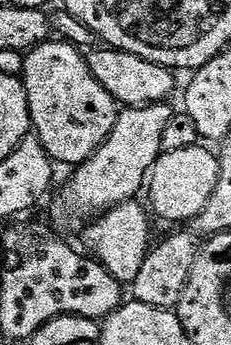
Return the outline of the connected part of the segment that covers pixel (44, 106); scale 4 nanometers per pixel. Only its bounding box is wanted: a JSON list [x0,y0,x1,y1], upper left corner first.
[21,40,120,168]

